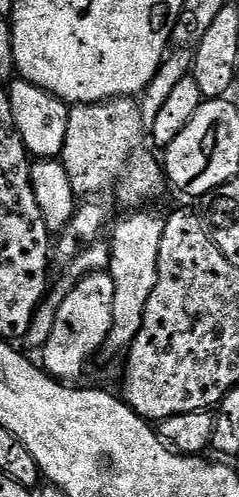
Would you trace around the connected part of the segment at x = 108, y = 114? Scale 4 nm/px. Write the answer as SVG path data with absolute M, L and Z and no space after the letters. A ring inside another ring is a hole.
M114 97L110 101L97 101L91 105L75 105L68 115L68 135L64 135L61 163L64 171L68 171L68 183L72 183L72 191L76 195L98 195L114 189L118 201L130 211L143 208L145 201L158 197L168 182L163 166L142 146L144 126L142 124L142 107L134 97Z

